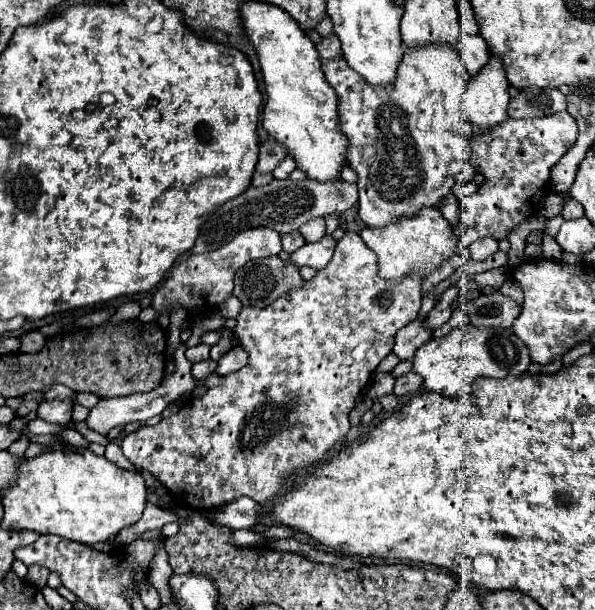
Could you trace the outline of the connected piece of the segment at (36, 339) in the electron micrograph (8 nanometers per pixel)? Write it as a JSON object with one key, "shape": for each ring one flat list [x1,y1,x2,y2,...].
{"shape":[[32,331,32,333,24,333,22,335,22,345,20,345,20,351,22,353,36,353,44,347,46,339,42,337,42,333,38,331]]}

